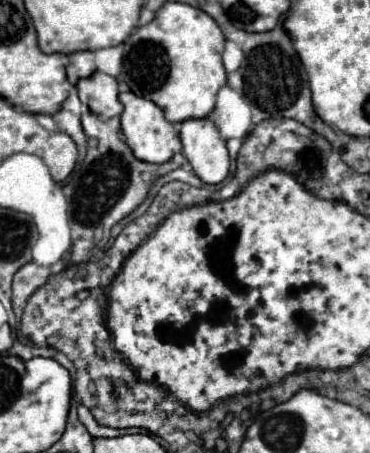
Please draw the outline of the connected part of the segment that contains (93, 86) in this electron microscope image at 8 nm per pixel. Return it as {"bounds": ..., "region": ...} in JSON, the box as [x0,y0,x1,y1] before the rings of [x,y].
{"bounds":[77,73,123,119],"region":[[[93,73],[87,79],[79,79],[77,91],[81,101],[103,119],[111,119],[123,111],[123,105],[117,99],[117,81],[105,73]]]}

